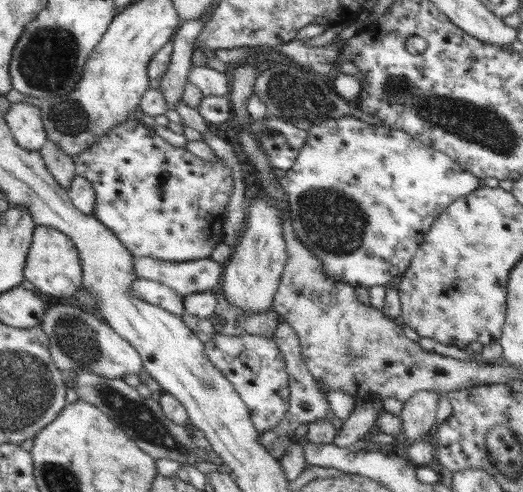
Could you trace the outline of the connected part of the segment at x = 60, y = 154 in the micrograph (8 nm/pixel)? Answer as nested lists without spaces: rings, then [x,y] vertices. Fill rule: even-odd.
[[[50,139],[40,152],[45,160],[45,168],[48,168],[49,173],[68,191],[77,176],[74,159],[68,157],[68,153],[61,150],[61,147]]]

